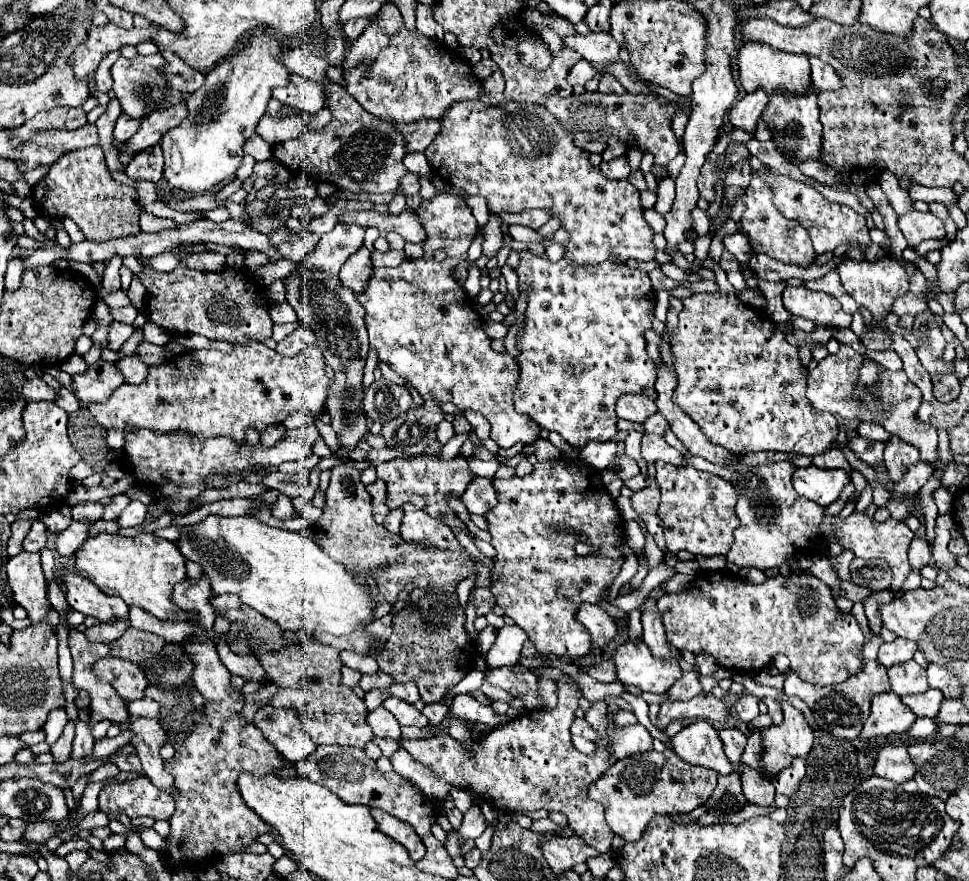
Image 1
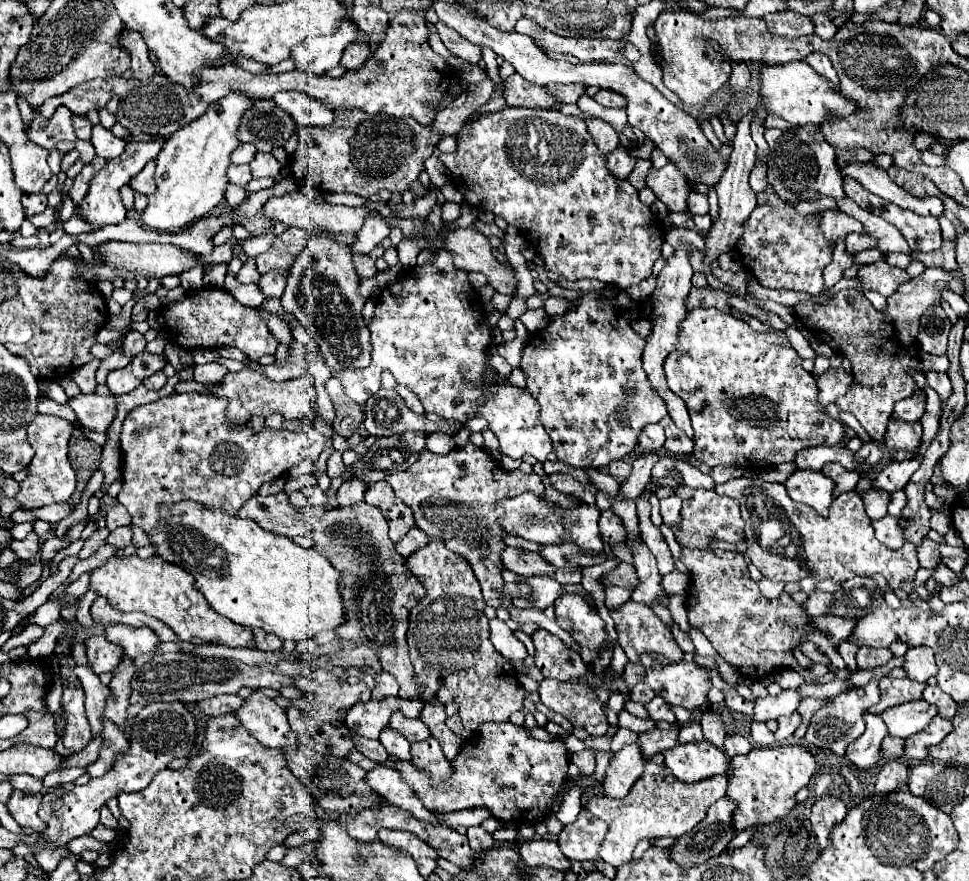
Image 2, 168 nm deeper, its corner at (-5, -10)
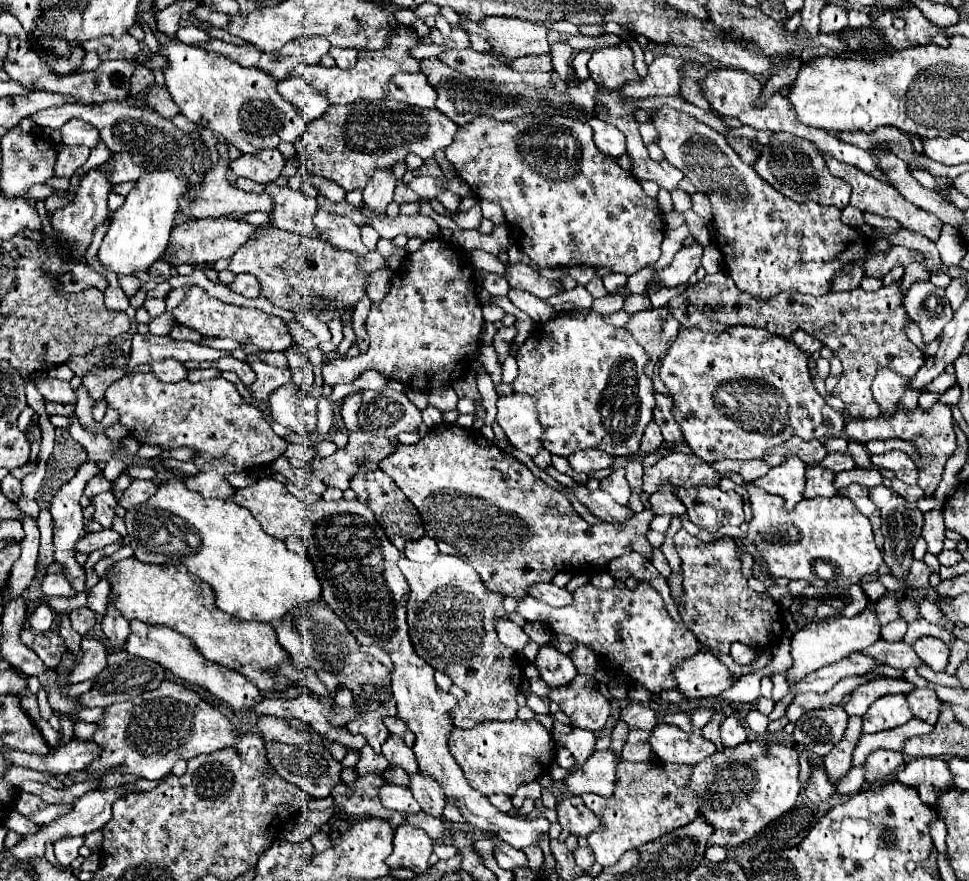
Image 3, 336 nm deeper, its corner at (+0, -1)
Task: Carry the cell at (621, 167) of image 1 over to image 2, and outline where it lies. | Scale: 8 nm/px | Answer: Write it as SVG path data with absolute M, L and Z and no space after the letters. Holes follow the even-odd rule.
M620 146L608 154L608 170L612 170L612 174L616 174L616 178L628 180L630 172L634 170L634 164L636 164L636 160L628 154L628 150L624 146Z

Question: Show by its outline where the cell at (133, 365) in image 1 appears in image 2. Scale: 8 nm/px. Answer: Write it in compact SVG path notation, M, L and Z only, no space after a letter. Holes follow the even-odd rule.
M160 372L160 374L152 374L152 376L148 376L148 378L144 378L144 386L146 388L150 388L150 390L160 390L164 384L166 384L166 374L164 372Z

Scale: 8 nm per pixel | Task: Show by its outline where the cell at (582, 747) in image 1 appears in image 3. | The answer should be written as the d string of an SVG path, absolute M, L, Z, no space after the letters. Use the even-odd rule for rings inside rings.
M561 747L561 749L557 749L557 763L563 767L563 769L571 769L571 767L575 767L575 757L569 753L569 749L565 749L565 747Z

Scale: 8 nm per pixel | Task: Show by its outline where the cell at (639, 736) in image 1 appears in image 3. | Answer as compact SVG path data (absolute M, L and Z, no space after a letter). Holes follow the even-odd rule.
M599 751L593 753L585 765L581 765L577 771L569 773L563 781L565 789L581 797L585 793L595 793L601 797L611 797L615 791L615 769L617 769L617 757L613 751Z

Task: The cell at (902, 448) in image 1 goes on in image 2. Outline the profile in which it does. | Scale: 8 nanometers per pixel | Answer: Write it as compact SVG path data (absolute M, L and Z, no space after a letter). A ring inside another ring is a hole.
M890 418L884 436L884 446L894 462L904 462L910 460L918 450L920 438L922 438L920 422L900 422Z

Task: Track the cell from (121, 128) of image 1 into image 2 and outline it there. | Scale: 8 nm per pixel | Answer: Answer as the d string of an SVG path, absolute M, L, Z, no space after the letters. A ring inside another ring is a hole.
M101 124L93 126L90 142L92 142L96 154L106 160L116 158L118 154L124 154L124 150L128 146L122 138L116 138L110 130L105 129Z

